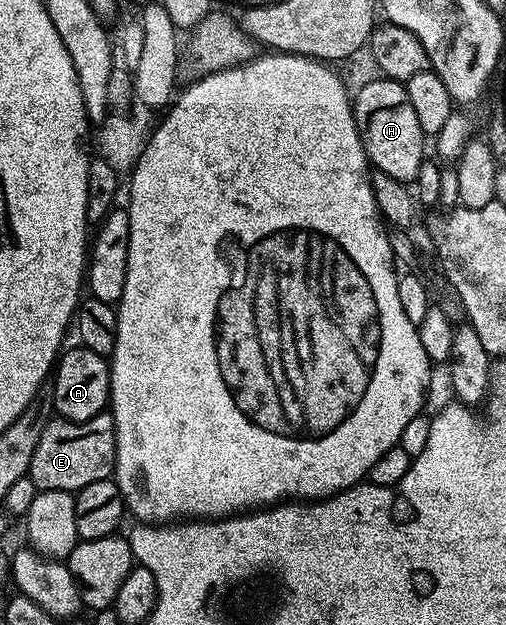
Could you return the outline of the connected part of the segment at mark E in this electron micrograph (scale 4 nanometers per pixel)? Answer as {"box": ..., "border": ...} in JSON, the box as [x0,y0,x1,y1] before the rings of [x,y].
{"box":[28,413,116,493],"border":[[[103,413],[83,423],[73,423],[61,417],[51,419],[50,424],[32,453],[32,465],[28,478],[39,491],[69,491],[77,493],[92,485],[92,481],[104,481],[114,474],[116,461],[116,437],[114,416]]]}

